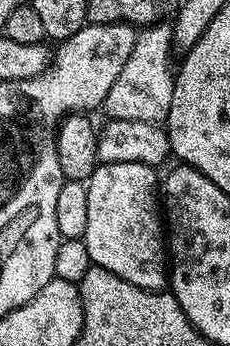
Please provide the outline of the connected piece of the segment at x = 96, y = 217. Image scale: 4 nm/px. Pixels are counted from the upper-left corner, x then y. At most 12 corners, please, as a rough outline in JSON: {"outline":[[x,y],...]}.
{"outline":[[98,163],[90,261],[140,288],[167,284],[159,176]]}

